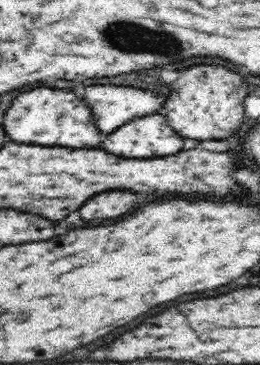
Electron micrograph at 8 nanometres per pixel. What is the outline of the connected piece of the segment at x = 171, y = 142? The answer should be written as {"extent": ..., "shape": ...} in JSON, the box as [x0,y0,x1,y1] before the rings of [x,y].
{"extent":[103,114,183,158],"shape":[[[151,114],[117,128],[103,146],[107,152],[125,158],[159,158],[181,152],[183,138],[169,128],[165,116]]]}

